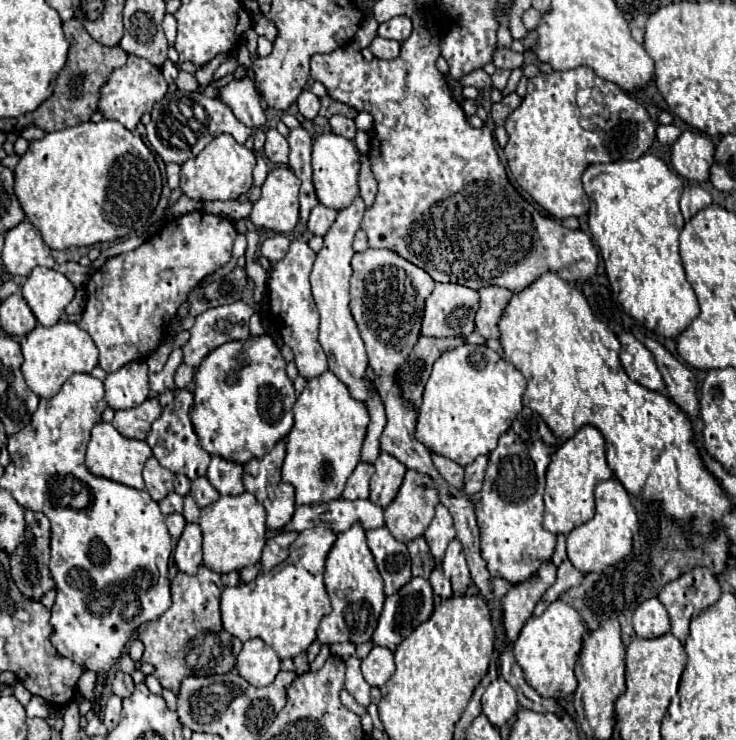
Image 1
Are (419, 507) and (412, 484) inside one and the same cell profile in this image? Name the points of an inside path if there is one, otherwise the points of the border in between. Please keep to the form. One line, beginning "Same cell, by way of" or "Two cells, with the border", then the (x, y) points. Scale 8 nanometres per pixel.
Same cell, by way of (406, 497)

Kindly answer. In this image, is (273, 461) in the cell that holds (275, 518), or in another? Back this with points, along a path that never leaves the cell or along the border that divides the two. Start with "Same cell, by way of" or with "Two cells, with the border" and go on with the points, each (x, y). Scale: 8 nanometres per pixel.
Same cell, by way of (277, 490)

